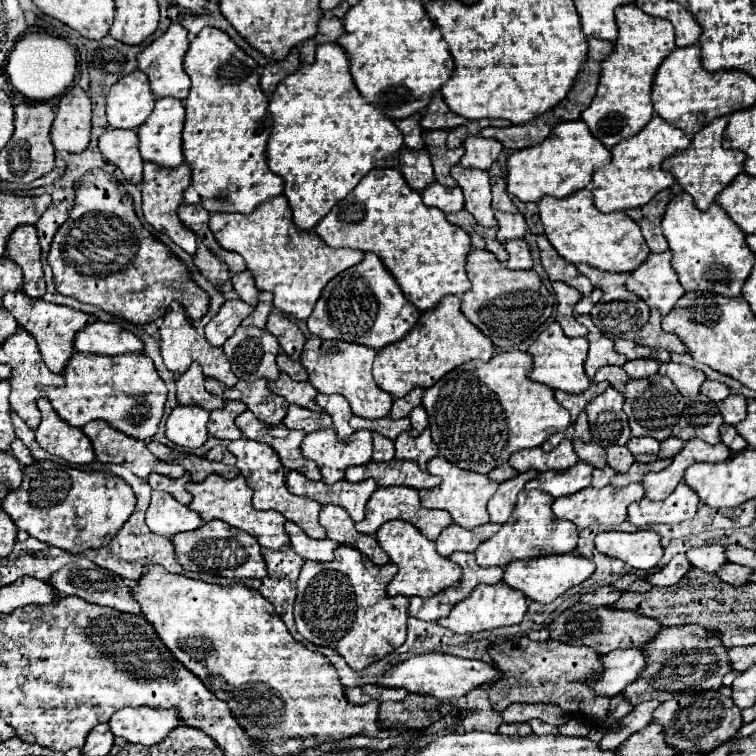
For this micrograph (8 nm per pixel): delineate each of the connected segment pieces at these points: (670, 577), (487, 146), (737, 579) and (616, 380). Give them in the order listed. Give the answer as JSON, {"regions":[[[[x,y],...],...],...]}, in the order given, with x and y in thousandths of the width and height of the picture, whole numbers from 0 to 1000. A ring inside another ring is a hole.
{"regions":[[[[899,731],[899,734],[892,734],[892,739],[876,750],[873,755],[868,755],[857,769],[865,774],[865,776],[889,776],[894,774],[907,758],[913,755],[913,745],[907,745],[907,734]]],[[[622,179],[614,184],[611,194],[616,202],[608,210],[611,221],[630,221],[630,224],[648,224],[648,218],[664,202],[664,192],[656,184],[640,184]]],[[[960,745],[950,753],[947,758],[958,771],[966,771],[966,774],[981,774],[989,769],[989,763],[995,761],[995,753],[989,750],[981,750],[981,747],[971,747],[971,745]]],[[[796,485],[788,496],[786,496],[786,501],[783,501],[786,507],[794,507],[794,504],[804,504],[815,517],[825,517],[825,509],[828,509],[828,504],[831,504],[831,496],[828,496],[828,491],[823,488],[823,485]]]]}

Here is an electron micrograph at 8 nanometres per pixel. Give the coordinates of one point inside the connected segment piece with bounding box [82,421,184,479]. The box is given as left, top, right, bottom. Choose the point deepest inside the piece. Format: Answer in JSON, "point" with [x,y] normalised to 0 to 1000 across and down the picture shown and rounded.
{"point":[146,590]}

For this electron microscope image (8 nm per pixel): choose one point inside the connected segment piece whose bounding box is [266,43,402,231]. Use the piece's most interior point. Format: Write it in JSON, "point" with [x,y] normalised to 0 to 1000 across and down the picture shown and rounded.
{"point":[429,184]}

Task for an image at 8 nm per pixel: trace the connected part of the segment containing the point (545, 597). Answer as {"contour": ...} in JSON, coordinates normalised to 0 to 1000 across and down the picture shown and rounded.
{"contour":[[[743,731],[743,734],[720,734],[720,737],[680,742],[667,753],[667,769],[675,776],[690,782],[704,795],[730,798],[746,782],[751,782],[754,776],[762,776],[772,766],[778,766],[786,755],[788,755],[788,747],[780,739],[772,739],[772,737],[757,734],[757,731]]]}

